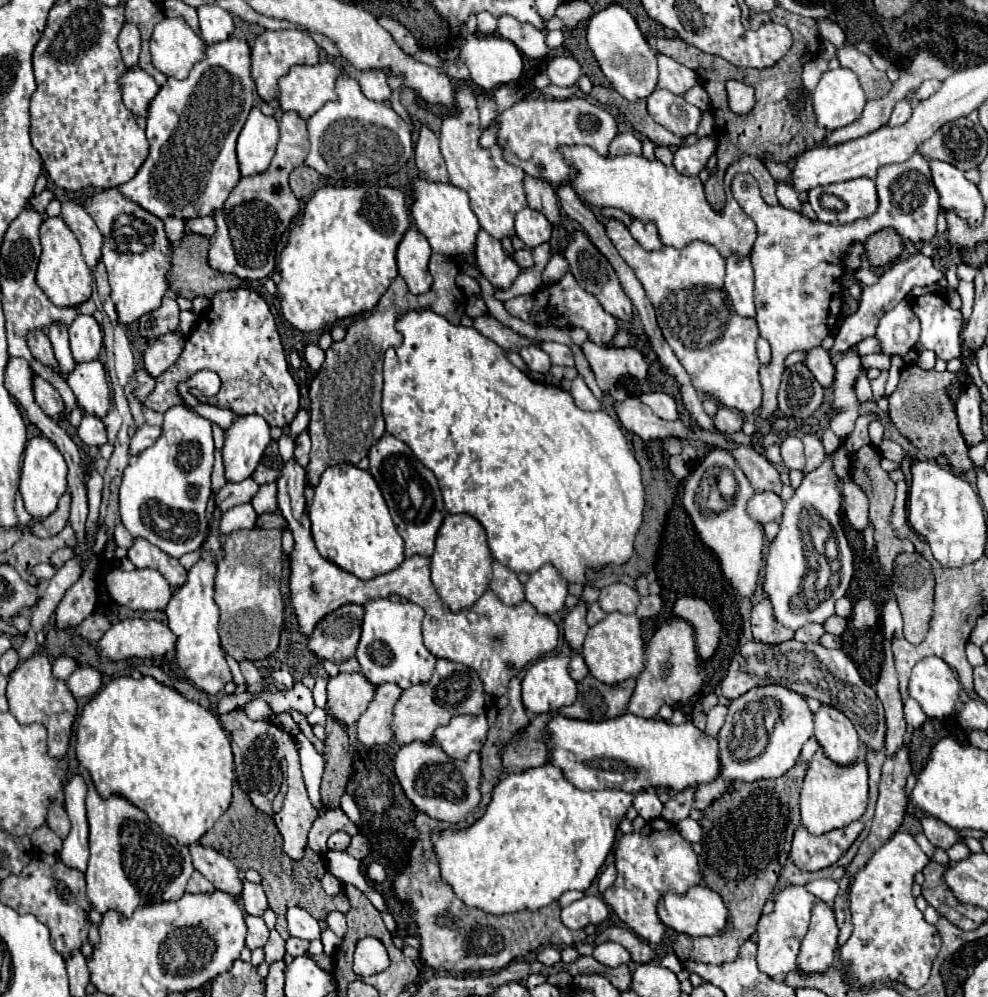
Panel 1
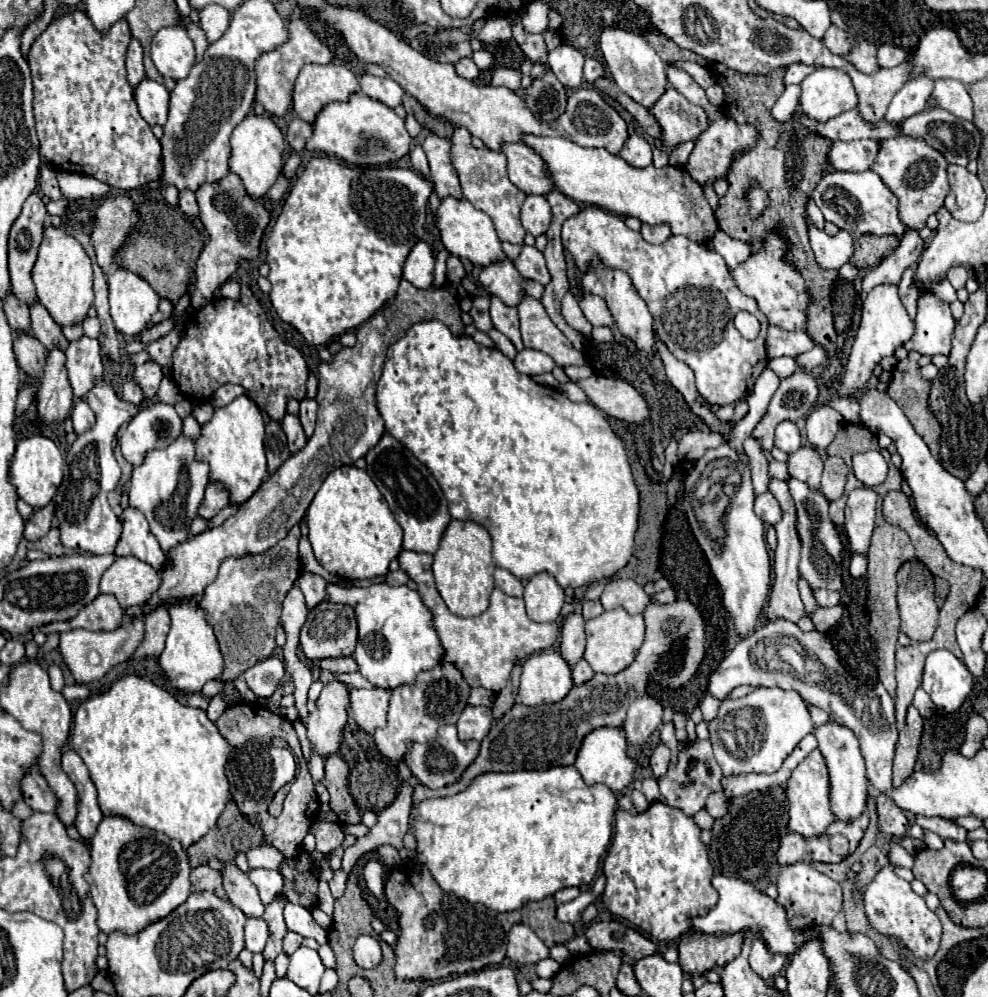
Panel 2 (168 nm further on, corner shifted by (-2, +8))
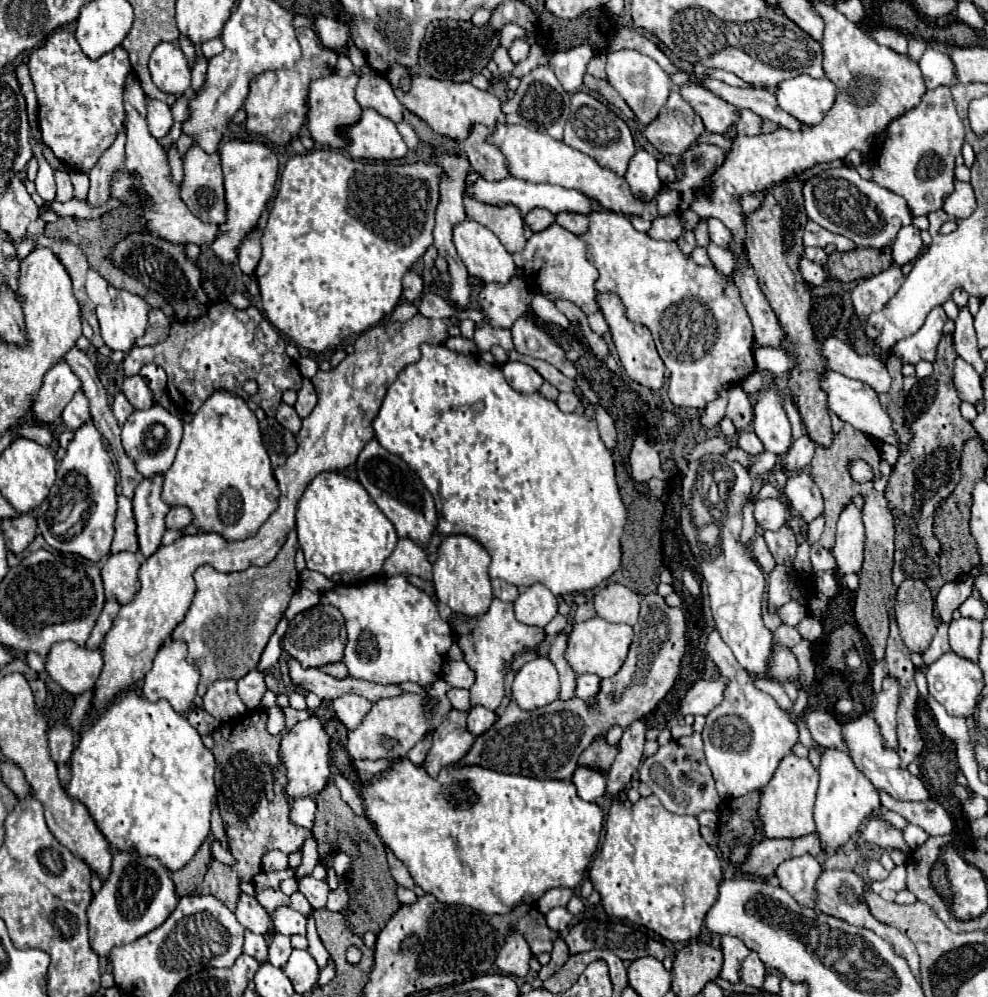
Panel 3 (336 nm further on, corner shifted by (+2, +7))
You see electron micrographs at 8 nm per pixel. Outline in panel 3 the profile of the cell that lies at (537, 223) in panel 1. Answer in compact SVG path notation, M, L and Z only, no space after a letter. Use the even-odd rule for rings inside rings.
M532 209L532 213L524 215L524 221L536 233L536 231L544 231L546 227L550 227L556 221L556 215L548 213L548 209Z

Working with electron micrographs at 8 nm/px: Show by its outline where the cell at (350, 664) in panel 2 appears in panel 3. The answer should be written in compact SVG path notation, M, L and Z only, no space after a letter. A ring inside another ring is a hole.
M328 663L328 665L322 667L322 671L324 671L326 675L336 677L336 679L344 679L344 677L348 677L348 669L346 669L344 663Z

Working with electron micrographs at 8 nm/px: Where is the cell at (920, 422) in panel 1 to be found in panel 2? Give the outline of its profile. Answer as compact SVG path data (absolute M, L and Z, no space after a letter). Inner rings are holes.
M910 352L908 358L900 360L892 372L892 382L888 388L888 394L892 400L896 400L896 404L900 404L902 412L906 414L906 418L912 422L914 430L924 438L924 442L928 444L928 448L932 450L932 454L936 458L940 458L940 434L942 434L942 426L936 420L932 408L930 408L930 386L932 380L926 380L920 376L920 366L918 366L920 354L918 352Z

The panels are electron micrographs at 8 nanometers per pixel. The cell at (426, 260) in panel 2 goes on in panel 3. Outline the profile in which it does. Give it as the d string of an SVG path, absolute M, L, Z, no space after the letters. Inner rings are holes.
M410 271L402 281L402 297L408 303L416 303L422 297L422 291L424 291L422 277L416 271Z

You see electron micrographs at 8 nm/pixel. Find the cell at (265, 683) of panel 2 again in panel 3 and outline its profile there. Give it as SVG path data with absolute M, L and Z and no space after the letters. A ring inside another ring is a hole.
M258 669L250 671L246 677L242 677L238 681L238 695L248 705L248 709L258 709L260 707L264 691L266 691L264 673L260 673Z

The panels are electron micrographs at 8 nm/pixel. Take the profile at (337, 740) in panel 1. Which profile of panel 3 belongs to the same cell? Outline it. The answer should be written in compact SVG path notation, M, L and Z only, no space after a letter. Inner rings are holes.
M328 783L324 791L316 795L316 819L312 833L318 841L318 853L320 853L320 863L324 865L326 855L336 855L336 853L346 853L352 857L350 869L344 873L344 879L348 883L348 895L350 895L350 905L342 915L346 917L348 929L362 937L366 931L370 933L380 933L390 917L402 907L402 903L396 897L396 881L390 875L388 861L386 861L386 851L382 841L378 839L376 831L372 829L370 821L366 817L354 815L354 811L342 801L340 791L334 783Z

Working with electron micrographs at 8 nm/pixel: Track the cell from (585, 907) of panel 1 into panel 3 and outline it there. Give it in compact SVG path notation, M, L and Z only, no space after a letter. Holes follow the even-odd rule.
M554 907L546 913L546 925L552 931L558 931L560 935L564 935L568 931L570 923L572 923L572 915L568 913L566 907Z

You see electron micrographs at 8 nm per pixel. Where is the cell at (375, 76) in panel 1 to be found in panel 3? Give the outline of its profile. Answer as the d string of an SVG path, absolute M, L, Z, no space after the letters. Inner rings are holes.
M366 73L360 77L356 85L356 101L362 109L370 107L394 123L402 121L404 105L394 95L392 85L378 73Z

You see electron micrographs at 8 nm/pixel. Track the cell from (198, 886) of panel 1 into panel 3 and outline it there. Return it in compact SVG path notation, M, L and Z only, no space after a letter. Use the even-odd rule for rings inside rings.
M264 709L254 711L252 715L244 717L242 721L236 723L226 723L222 725L218 731L212 733L214 737L214 759L216 759L216 803L224 821L224 829L228 835L228 845L230 845L230 853L236 859L234 865L224 865L220 861L212 861L208 865L208 873L202 881L202 885L198 887L200 895L214 895L216 899L220 899L230 911L236 911L236 903L240 897L240 881L248 881L252 883L254 875L260 873L262 867L262 857L272 851L278 849L286 855L300 851L304 841L308 837L312 837L310 829L304 827L296 827L290 823L288 813L290 813L290 801L284 799L284 807L274 807L264 793L264 781L260 777L260 763L266 763L272 767L272 771L278 769L278 745L280 745L280 737L284 733L278 735L270 735L266 729L266 721L268 721L268 713Z

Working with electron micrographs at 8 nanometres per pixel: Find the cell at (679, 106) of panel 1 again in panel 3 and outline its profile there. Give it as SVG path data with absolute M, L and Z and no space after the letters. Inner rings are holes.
M674 89L660 117L646 127L644 135L662 155L682 155L704 131L700 115Z

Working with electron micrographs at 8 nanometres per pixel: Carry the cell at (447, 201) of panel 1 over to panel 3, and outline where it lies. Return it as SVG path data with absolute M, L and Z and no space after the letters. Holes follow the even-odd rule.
M466 219L464 223L456 225L454 245L456 245L458 255L462 257L470 277L476 277L484 283L502 283L502 285L506 285L516 275L516 265L512 261L512 255L504 249L500 239L490 229L484 229L480 223L476 223L472 219Z

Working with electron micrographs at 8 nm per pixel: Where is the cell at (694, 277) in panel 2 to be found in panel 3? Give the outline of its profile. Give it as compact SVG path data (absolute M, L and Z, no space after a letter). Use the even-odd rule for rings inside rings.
M594 211L590 215L590 229L582 235L588 245L588 259L596 265L600 279L596 283L598 293L616 293L624 307L626 317L632 323L640 323L652 331L658 353L670 371L668 397L674 405L704 409L706 403L718 397L720 385L738 385L744 375L754 369L752 355L752 323L740 305L740 295L736 287L724 283L714 267L700 267L690 257L684 257L674 241L656 241L646 233L632 227L630 219L622 213Z

